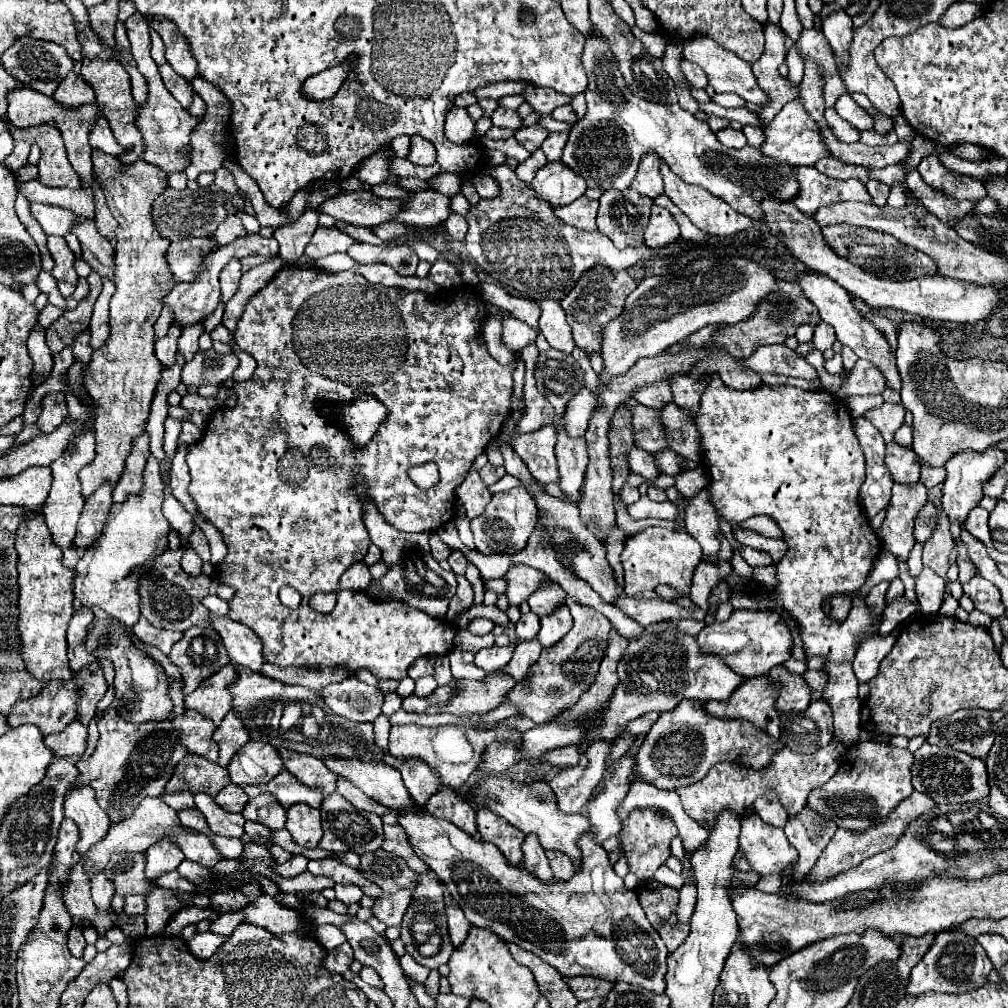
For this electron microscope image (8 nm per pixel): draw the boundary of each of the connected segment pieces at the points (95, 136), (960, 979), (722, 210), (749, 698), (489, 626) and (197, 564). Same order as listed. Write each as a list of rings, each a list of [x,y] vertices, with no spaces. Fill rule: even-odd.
[[[103,115],[97,117],[97,121],[95,121],[95,125],[93,125],[91,133],[89,133],[89,143],[91,143],[91,147],[97,147],[103,153],[109,153],[109,155],[115,155],[115,157],[127,151],[125,147],[121,147],[115,141],[115,137],[113,137],[113,133],[109,129],[109,123],[107,123],[107,119]]]
[[[947,931],[937,933],[933,947],[925,953],[925,957],[915,965],[911,971],[911,979],[907,985],[907,995],[919,997],[929,991],[937,993],[969,993],[979,987],[983,987],[987,981],[987,975],[991,973],[993,965],[989,957],[983,953],[983,947],[977,943],[977,939],[961,933],[961,931]]]
[[[661,161],[661,175],[663,175],[663,181],[665,181],[665,195],[691,219],[691,223],[695,227],[699,227],[701,231],[705,233],[711,233],[711,235],[733,235],[733,233],[739,233],[739,231],[745,231],[745,229],[751,229],[753,227],[753,221],[749,217],[743,217],[741,213],[735,213],[735,209],[731,209],[731,205],[727,205],[721,197],[715,197],[713,193],[705,191],[703,187],[697,187],[697,185],[687,185],[679,175],[675,175],[669,165],[665,161]]]
[[[761,675],[739,685],[729,701],[707,701],[705,711],[719,719],[751,721],[757,729],[771,733],[771,737],[779,737],[779,715],[773,707],[777,697],[775,691],[767,675]]]
[[[475,619],[475,621],[469,621],[469,625],[467,625],[467,631],[469,633],[475,633],[475,635],[487,635],[487,633],[491,633],[493,631],[493,627],[495,627],[495,623],[493,621],[487,621],[487,619]]]
[[[187,549],[187,551],[183,553],[183,559],[181,559],[183,571],[187,571],[189,575],[201,575],[201,565],[203,565],[203,561],[199,559],[197,553],[193,553],[191,549]]]

